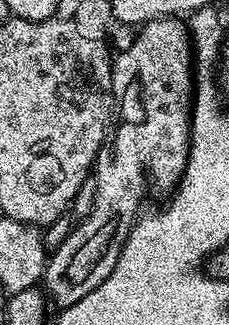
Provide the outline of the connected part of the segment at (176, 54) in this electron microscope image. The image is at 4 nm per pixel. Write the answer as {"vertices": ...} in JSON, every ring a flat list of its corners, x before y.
{"vertices":[[166,17,164,19,151,19,137,31,137,40,131,45,131,49,120,52,113,59,113,102,115,104,116,120,115,126,112,128,111,134,106,138,105,144,99,149,95,170,92,172,91,178,95,181,95,205,91,205,91,213,86,219,80,220,76,225,77,228,58,245,52,248,51,254,45,260,45,274,43,276,43,290,50,300,53,299,58,303,58,308,64,309,75,305,75,301,79,301,83,297,87,297,87,293,91,293,91,289,95,289,99,285,103,285,103,281,107,281,107,277,111,277,111,269,115,269,115,265,119,261,119,253,123,249,123,245,127,241,129,231,139,218,139,212,142,210,141,198,145,195,145,190,149,187,149,175,157,183,176,184,180,180,181,175,185,172,185,161,189,158,189,128,191,126,191,100,195,95,195,56,193,54,193,45,188,26,180,18]]}

